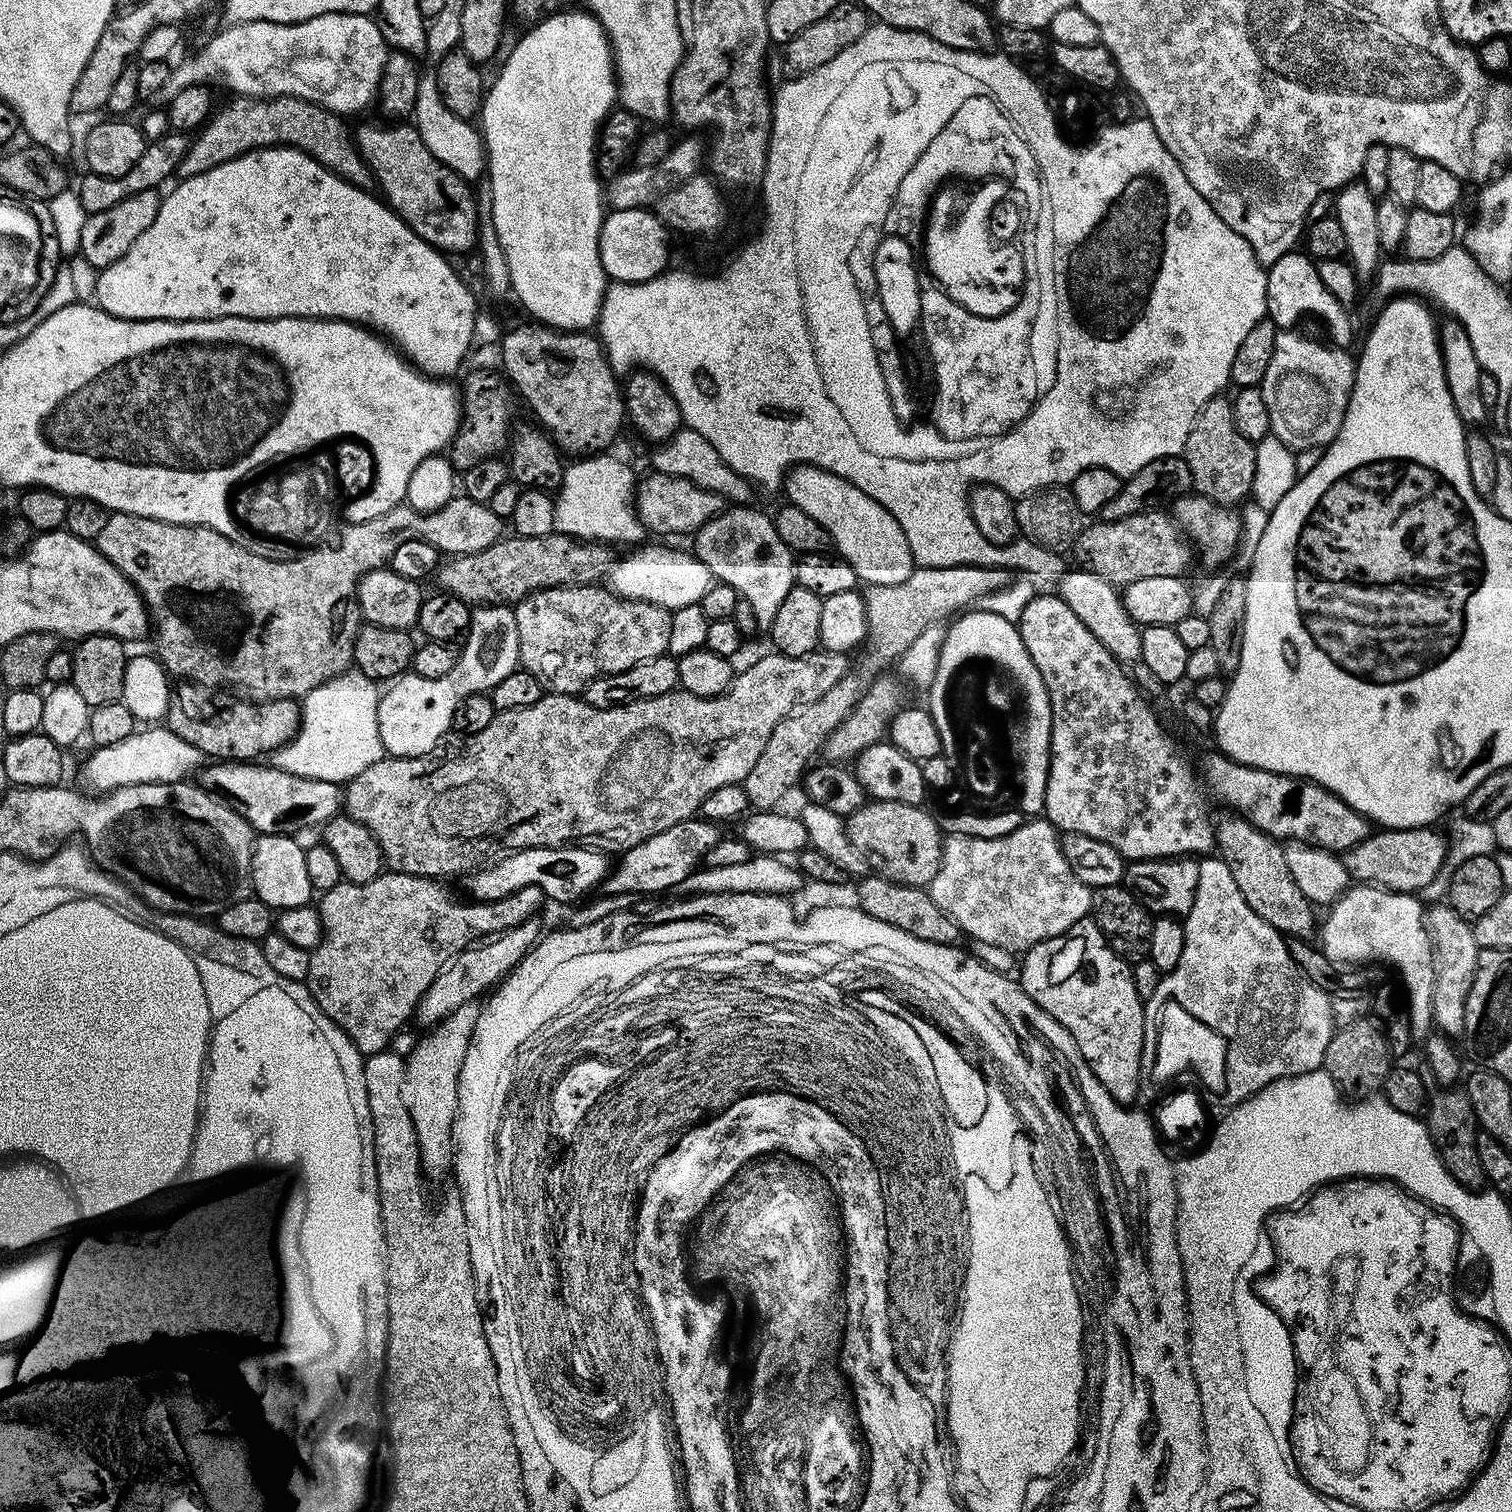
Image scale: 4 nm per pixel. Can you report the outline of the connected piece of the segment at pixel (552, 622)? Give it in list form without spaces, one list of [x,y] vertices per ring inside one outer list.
[[[589,583],[579,586],[542,588],[529,593],[528,596],[522,597],[514,604],[514,627],[518,630],[520,664],[523,671],[534,674],[534,678],[538,678],[538,682],[542,682],[542,686],[549,693],[557,696],[574,696],[583,693],[587,684],[594,682],[600,676],[609,676],[610,674],[618,674],[622,670],[630,670],[642,662],[653,660],[667,653],[668,643],[670,642],[670,622],[672,621],[672,612],[669,609],[657,604],[651,604],[645,600],[626,600],[613,594],[607,587],[598,587],[600,586],[593,586]]]

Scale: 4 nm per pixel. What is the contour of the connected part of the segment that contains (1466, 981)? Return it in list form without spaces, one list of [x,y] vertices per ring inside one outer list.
[[[1440,902],[1437,908],[1429,907],[1426,912],[1428,934],[1436,954],[1436,985],[1432,1002],[1432,1019],[1435,1027],[1449,1038],[1464,1035],[1464,1015],[1470,986],[1476,977],[1476,963],[1482,949],[1474,942],[1472,924],[1463,920],[1447,903]]]

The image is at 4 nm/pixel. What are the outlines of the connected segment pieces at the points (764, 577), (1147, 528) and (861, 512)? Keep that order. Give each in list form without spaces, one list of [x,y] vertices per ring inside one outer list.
[[[728,506],[714,518],[710,518],[710,522],[703,524],[694,533],[694,555],[711,570],[719,583],[729,584],[740,591],[741,597],[750,602],[757,625],[768,630],[774,622],[774,614],[778,614],[778,606],[782,606],[782,598],[786,598],[786,594],[790,594],[790,590],[796,584],[796,562],[794,553],[786,546],[786,542],[778,538],[775,519],[769,513],[767,516],[766,513],[752,507]]]
[[[1145,510],[1134,514],[1130,518],[1122,518],[1118,522],[1089,523],[1077,537],[1074,545],[1076,560],[1085,572],[1093,572],[1106,582],[1123,586],[1130,582],[1138,582],[1138,578],[1166,578],[1167,576],[1184,576],[1188,563],[1194,560],[1194,549],[1186,539],[1183,531],[1178,527],[1171,515],[1157,510]]]
[[[798,464],[784,477],[782,492],[788,495],[785,496],[787,503],[806,510],[814,522],[826,526],[840,559],[854,566],[857,581],[864,583],[865,580],[868,586],[898,586],[898,582],[906,582],[918,567],[910,554],[910,542],[902,534],[902,526],[894,522],[894,514],[874,502],[870,494],[862,494],[846,478],[838,478],[838,474],[813,464]]]

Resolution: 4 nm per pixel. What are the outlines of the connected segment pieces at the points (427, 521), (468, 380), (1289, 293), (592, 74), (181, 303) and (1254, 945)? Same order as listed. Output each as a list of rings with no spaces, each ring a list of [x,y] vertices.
[[[463,494],[453,495],[446,506],[427,514],[418,512],[407,504],[401,504],[401,506],[396,506],[381,514],[366,518],[362,523],[343,526],[344,528],[335,527],[320,544],[305,551],[308,553],[305,556],[298,557],[297,560],[274,560],[268,556],[259,556],[258,553],[251,552],[248,546],[243,543],[234,541],[228,536],[223,536],[221,532],[215,532],[212,528],[202,524],[170,523],[154,518],[142,518],[125,512],[112,512],[106,522],[106,527],[102,530],[102,534],[98,534],[94,543],[96,549],[140,591],[140,597],[144,600],[147,611],[150,613],[151,623],[152,620],[156,623],[155,655],[173,677],[185,676],[186,679],[193,680],[194,683],[201,684],[204,688],[229,688],[232,692],[241,692],[239,695],[245,701],[291,700],[293,698],[303,698],[308,695],[310,690],[322,686],[330,678],[349,671],[352,664],[354,642],[362,627],[360,606],[356,603],[356,586],[359,584],[361,576],[365,576],[366,573],[372,572],[376,568],[385,567],[391,561],[395,550],[398,550],[403,542],[420,539],[430,542],[441,553],[448,556],[470,555],[486,550],[486,548],[498,542],[504,534],[504,531],[502,531],[503,517],[494,514],[487,503],[474,500]]]
[[[476,368],[465,378],[464,388],[462,384],[462,419],[450,445],[450,459],[457,473],[462,474],[483,460],[499,457],[500,451],[509,447],[510,433],[514,427],[514,392],[509,381],[499,371],[496,372],[488,368]]]
[[[1300,250],[1287,252],[1282,258],[1275,260],[1267,269],[1268,285],[1266,286],[1266,298],[1268,299],[1267,319],[1272,320],[1277,329],[1292,330],[1297,327],[1299,320],[1307,316],[1313,316],[1321,320],[1328,327],[1327,339],[1336,346],[1348,346],[1352,340],[1352,328],[1348,325],[1348,316],[1345,305],[1340,304],[1323,285],[1318,276],[1316,261],[1311,256]]]
[[[557,10],[545,15],[512,48],[508,61],[500,68],[496,81],[491,81],[484,94],[484,107],[478,117],[482,129],[483,144],[486,149],[486,179],[492,183],[492,224],[496,227],[495,238],[504,252],[507,272],[511,280],[511,291],[516,291],[520,304],[529,312],[533,321],[562,332],[579,332],[588,330],[597,323],[600,315],[600,303],[604,297],[606,275],[599,261],[599,230],[606,215],[606,192],[602,187],[602,177],[598,171],[598,137],[601,127],[613,111],[618,100],[618,81],[614,71],[612,45],[608,43],[608,35],[604,27],[596,20],[591,11]]]
[[[283,147],[283,148],[257,148],[257,149],[256,149],[256,151],[255,151],[255,152],[247,152],[247,153],[246,153],[246,154],[242,154],[242,155],[241,155],[241,156],[239,156],[239,157],[238,157],[238,158],[234,158],[234,159],[233,159],[233,160],[231,160],[231,161],[230,161],[230,162],[222,162],[222,166],[214,166],[214,170],[206,170],[206,174],[198,174],[198,175],[197,175],[197,176],[189,176],[189,177],[187,177],[187,178],[184,178],[184,179],[181,179],[181,180],[180,180],[180,181],[179,181],[179,182],[180,182],[180,183],[181,183],[181,184],[180,184],[180,185],[178,185],[178,186],[177,186],[177,188],[176,188],[176,189],[174,189],[174,190],[173,190],[173,192],[172,192],[172,193],[170,193],[170,194],[169,194],[169,196],[167,196],[167,195],[165,195],[165,196],[164,196],[164,197],[163,197],[163,199],[161,199],[161,202],[160,202],[160,209],[159,209],[159,210],[158,210],[158,218],[154,218],[154,223],[152,223],[152,224],[151,224],[151,225],[150,225],[150,230],[146,230],[146,231],[145,231],[145,232],[144,232],[144,233],[142,233],[142,238],[138,238],[138,242],[134,242],[134,246],[130,246],[130,250],[126,250],[126,254],[122,254],[122,258],[118,258],[118,262],[114,262],[114,263],[113,263],[113,264],[111,264],[111,266],[110,266],[110,267],[108,267],[108,268],[106,268],[106,269],[103,269],[103,271],[101,271],[101,272],[100,272],[100,273],[99,273],[99,276],[98,276],[98,278],[97,278],[97,288],[96,288],[96,295],[95,295],[95,299],[94,299],[94,300],[95,300],[95,303],[96,303],[96,304],[97,304],[97,305],[98,305],[98,306],[99,306],[99,308],[101,308],[101,310],[103,310],[103,312],[109,312],[109,313],[110,313],[110,314],[111,314],[111,316],[117,316],[117,317],[118,317],[118,318],[126,318],[126,319],[127,319],[127,320],[217,320],[217,319],[218,319],[218,318],[222,318],[222,317],[223,317],[223,316],[241,316],[241,317],[242,317],[242,318],[250,318],[250,319],[251,319],[251,320],[277,320],[277,319],[278,319],[278,318],[290,318],[290,317],[291,317],[291,316],[308,316],[308,317],[309,317],[309,318],[310,318],[310,319],[311,319],[311,320],[348,320],[348,321],[349,321],[349,322],[350,322],[350,323],[352,323],[352,324],[363,324],[363,325],[365,325],[365,326],[367,326],[367,327],[369,327],[369,328],[371,328],[371,329],[373,329],[373,330],[375,330],[375,331],[376,331],[376,332],[377,332],[377,333],[379,333],[379,335],[381,335],[381,336],[383,336],[383,337],[385,337],[385,338],[387,338],[387,339],[388,339],[388,340],[389,340],[389,341],[391,341],[391,343],[392,343],[392,344],[393,344],[393,345],[395,345],[395,347],[396,347],[396,348],[397,348],[397,349],[399,349],[399,351],[400,351],[400,352],[401,352],[401,353],[403,353],[403,355],[404,355],[404,356],[405,356],[405,357],[407,357],[407,359],[408,359],[408,360],[409,360],[409,361],[411,361],[411,363],[412,363],[412,364],[413,364],[413,365],[415,365],[415,367],[417,367],[417,368],[419,368],[419,369],[420,369],[420,371],[421,371],[421,372],[423,372],[423,373],[425,373],[425,374],[427,374],[427,375],[429,375],[429,376],[431,376],[431,377],[433,377],[433,378],[436,378],[436,377],[439,377],[439,376],[440,376],[440,375],[441,375],[441,374],[448,374],[448,373],[444,373],[444,372],[456,372],[456,371],[458,371],[458,370],[459,370],[459,368],[460,368],[460,363],[462,363],[462,362],[463,362],[463,360],[464,360],[464,355],[466,355],[466,354],[467,354],[467,353],[468,353],[468,354],[469,354],[469,352],[470,352],[470,349],[471,349],[471,335],[472,335],[472,333],[473,333],[473,329],[474,329],[474,320],[475,320],[475,316],[476,316],[476,314],[477,314],[477,313],[478,313],[478,306],[476,306],[476,296],[475,296],[475,294],[474,294],[474,293],[472,293],[472,292],[471,292],[471,290],[470,290],[470,289],[468,289],[468,288],[467,288],[467,286],[466,286],[466,285],[464,285],[464,280],[463,280],[463,278],[462,278],[462,277],[460,277],[460,276],[459,276],[459,274],[458,274],[458,273],[456,273],[456,272],[455,272],[455,270],[454,270],[454,269],[452,269],[452,268],[451,268],[451,266],[450,266],[450,265],[448,265],[448,260],[449,260],[449,257],[448,257],[448,256],[447,256],[447,255],[445,255],[445,253],[443,253],[443,252],[441,252],[441,251],[440,251],[440,249],[438,249],[438,248],[434,248],[434,247],[432,247],[432,245],[430,245],[430,244],[428,244],[428,243],[426,243],[426,242],[425,242],[425,240],[423,240],[423,239],[422,239],[422,238],[421,238],[421,236],[420,236],[420,235],[419,235],[419,234],[417,234],[417,232],[415,232],[415,230],[413,230],[413,229],[412,229],[412,228],[411,228],[411,226],[410,226],[410,225],[408,225],[408,224],[407,224],[407,222],[405,222],[405,221],[404,221],[404,219],[402,219],[402,217],[401,217],[401,216],[398,216],[398,215],[396,215],[396,213],[395,213],[395,212],[393,212],[393,211],[392,211],[392,209],[391,209],[391,208],[389,208],[389,207],[388,207],[388,205],[387,205],[387,203],[385,203],[385,201],[384,201],[384,200],[383,200],[383,199],[380,199],[380,198],[377,198],[377,197],[376,197],[376,196],[375,196],[375,195],[373,195],[373,196],[374,196],[374,197],[372,197],[372,196],[371,196],[371,194],[370,194],[370,193],[368,193],[368,192],[370,192],[370,191],[368,191],[368,190],[365,190],[365,189],[364,189],[364,188],[363,188],[363,187],[356,187],[356,186],[355,186],[355,185],[353,185],[353,184],[349,184],[349,183],[348,183],[348,182],[347,182],[347,181],[346,181],[346,180],[343,180],[343,178],[342,178],[342,177],[338,177],[338,176],[335,176],[335,175],[334,175],[334,173],[332,173],[332,172],[331,172],[331,170],[329,170],[329,168],[323,168],[323,166],[321,166],[321,164],[320,164],[320,163],[318,163],[318,161],[317,161],[317,160],[315,160],[315,159],[314,159],[314,158],[310,158],[310,157],[309,157],[309,156],[307,156],[307,155],[306,155],[306,153],[304,153],[304,152],[300,152],[300,151],[299,151],[299,150],[298,150],[298,149],[297,149],[297,148],[286,148],[286,147]]]
[[[1212,858],[1200,860],[1194,906],[1183,921],[1182,958],[1178,958],[1178,966],[1174,966],[1172,972],[1159,977],[1156,989],[1147,997],[1144,1010],[1156,1010],[1160,1002],[1176,1002],[1194,1022],[1222,1040],[1222,1066],[1232,1068],[1224,1102],[1237,1105],[1278,1078],[1313,1072],[1323,1065],[1326,1046],[1330,1046],[1334,1031],[1332,1001],[1325,989],[1314,986],[1314,982],[1305,978],[1289,954],[1281,932],[1262,922],[1262,918],[1250,910],[1226,862],[1219,858],[1208,859]]]

